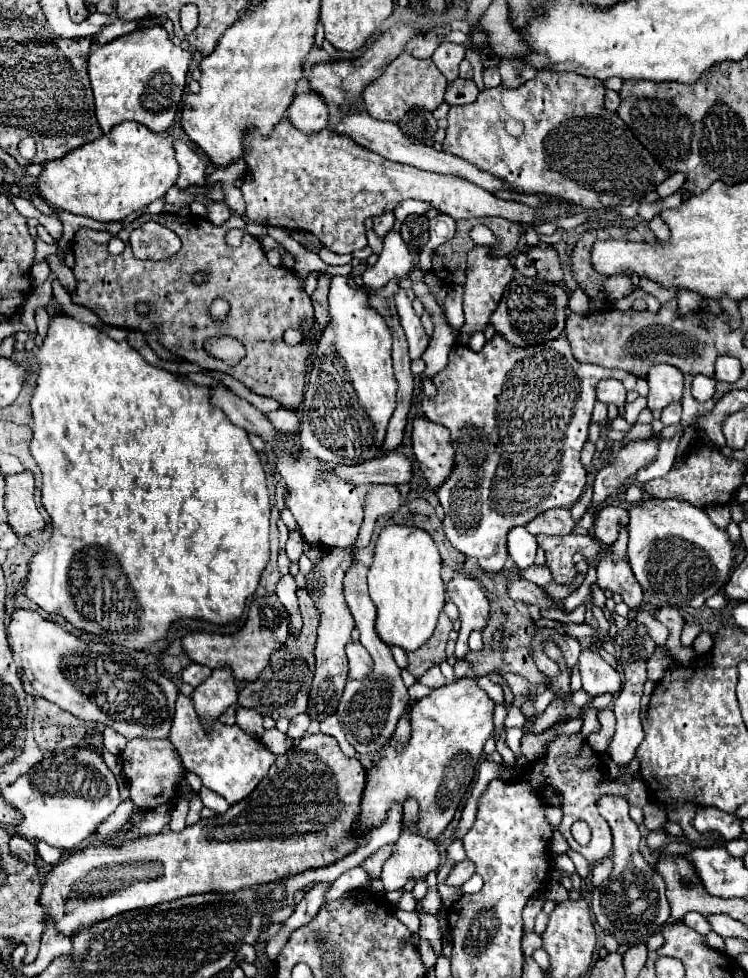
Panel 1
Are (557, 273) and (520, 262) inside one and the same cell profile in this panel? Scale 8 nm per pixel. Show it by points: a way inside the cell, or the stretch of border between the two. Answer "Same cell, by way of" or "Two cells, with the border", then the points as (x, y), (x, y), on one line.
Two cells, with the border (526, 253), (529, 262), (536, 268), (536, 277)

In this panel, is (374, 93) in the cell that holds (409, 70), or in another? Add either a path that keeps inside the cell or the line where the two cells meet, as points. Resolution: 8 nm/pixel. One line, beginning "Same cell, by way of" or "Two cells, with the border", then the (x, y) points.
Same cell, by way of (400, 73), (397, 90)

